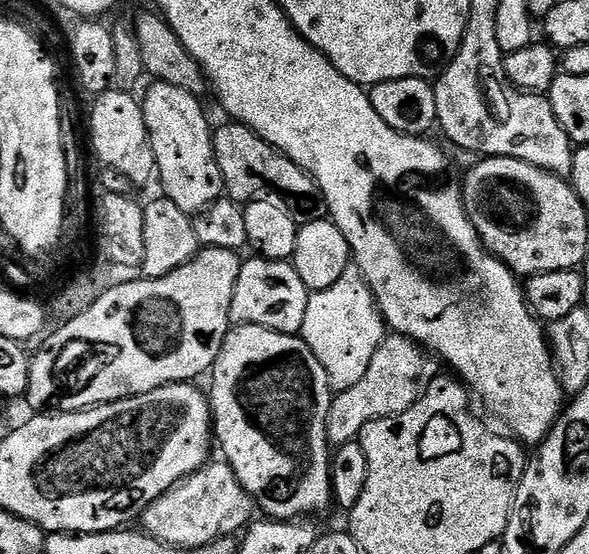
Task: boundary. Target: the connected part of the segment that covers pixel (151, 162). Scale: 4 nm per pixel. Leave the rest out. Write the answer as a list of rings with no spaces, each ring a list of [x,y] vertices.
[[[109,90],[95,97],[96,105],[92,108],[92,121],[88,128],[92,131],[92,148],[103,167],[118,170],[130,178],[133,186],[153,183],[156,176],[156,159],[146,130],[144,109],[139,99],[135,100],[132,92]]]

